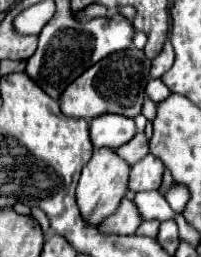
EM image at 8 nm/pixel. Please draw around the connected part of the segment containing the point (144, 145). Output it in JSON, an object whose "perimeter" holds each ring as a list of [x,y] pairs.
{"perimeter":[[[137,132],[127,144],[117,148],[117,154],[127,160],[131,166],[149,154],[149,138],[145,132]]]}

